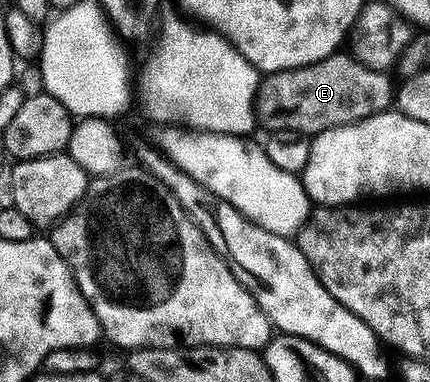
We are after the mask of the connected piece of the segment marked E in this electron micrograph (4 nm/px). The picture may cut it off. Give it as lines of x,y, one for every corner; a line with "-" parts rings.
337,53
317,63
302,65
294,69
273,71
265,74
256,88
254,102
256,117
257,120
264,122
265,119
266,122
273,123
271,125
273,128
301,131
306,136
315,137
331,127
357,123
359,119
389,110
394,103
394,83
392,87
388,77
383,71
375,71
362,65
348,53

